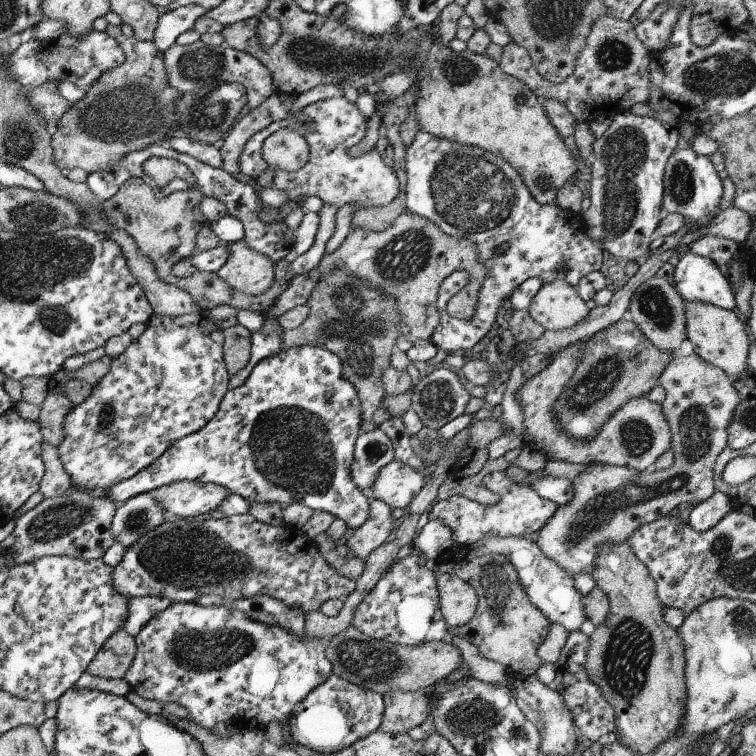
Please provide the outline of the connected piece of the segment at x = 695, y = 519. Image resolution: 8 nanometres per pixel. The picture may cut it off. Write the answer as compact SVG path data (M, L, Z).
M714 490L712 496L701 503L697 503L688 516L688 524L696 532L704 532L716 526L730 510L735 507L730 496L719 490Z

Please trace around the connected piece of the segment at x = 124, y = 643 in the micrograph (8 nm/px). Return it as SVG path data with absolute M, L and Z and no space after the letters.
M124 629L117 630L104 642L98 654L96 654L92 662L88 665L87 672L90 672L92 676L98 676L98 678L124 679L129 665L131 665L134 660L136 651L137 644L135 637L128 634Z

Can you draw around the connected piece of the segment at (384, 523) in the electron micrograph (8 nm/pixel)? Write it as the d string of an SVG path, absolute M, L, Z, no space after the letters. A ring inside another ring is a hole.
M370 500L370 516L356 532L344 540L354 558L368 563L371 553L384 547L395 535L396 525L392 517L392 508L382 500Z

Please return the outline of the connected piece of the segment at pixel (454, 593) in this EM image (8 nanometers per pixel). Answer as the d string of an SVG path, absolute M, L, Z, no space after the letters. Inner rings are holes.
M435 574L440 596L440 610L446 624L464 626L472 620L478 606L478 595L474 587L456 574Z

